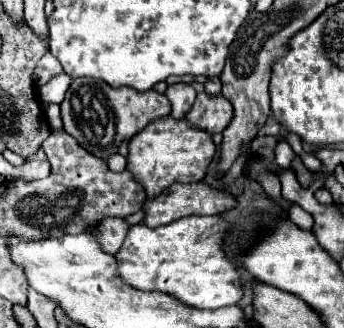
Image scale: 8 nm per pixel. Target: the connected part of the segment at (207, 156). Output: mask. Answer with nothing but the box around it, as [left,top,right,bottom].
[128,117,216,199]

